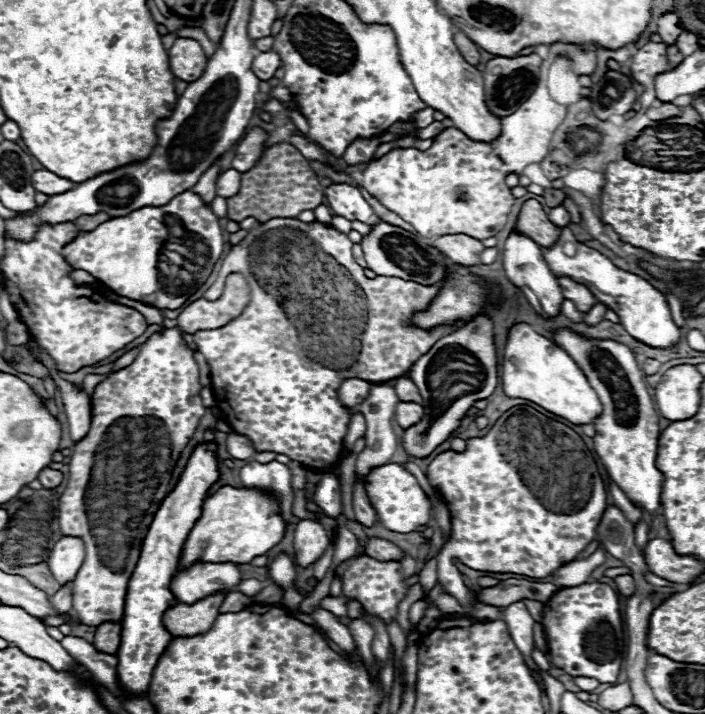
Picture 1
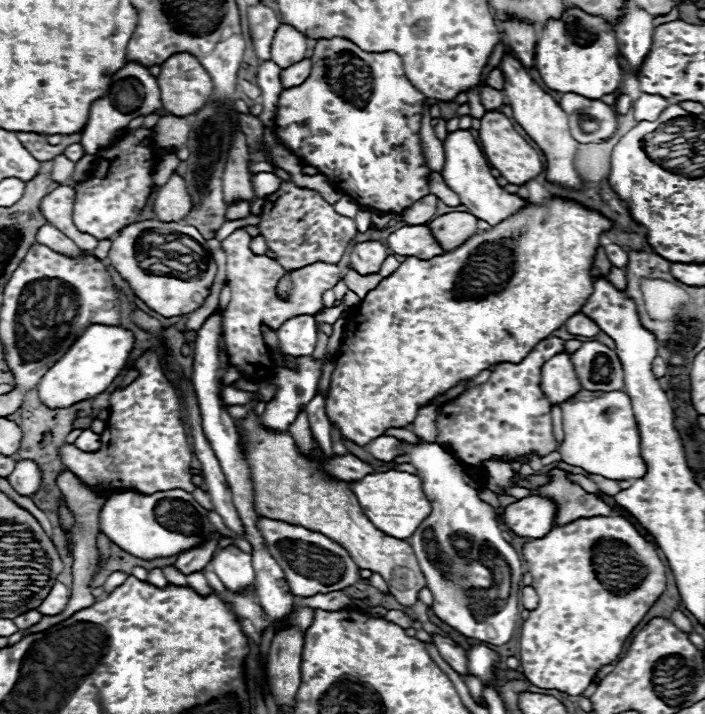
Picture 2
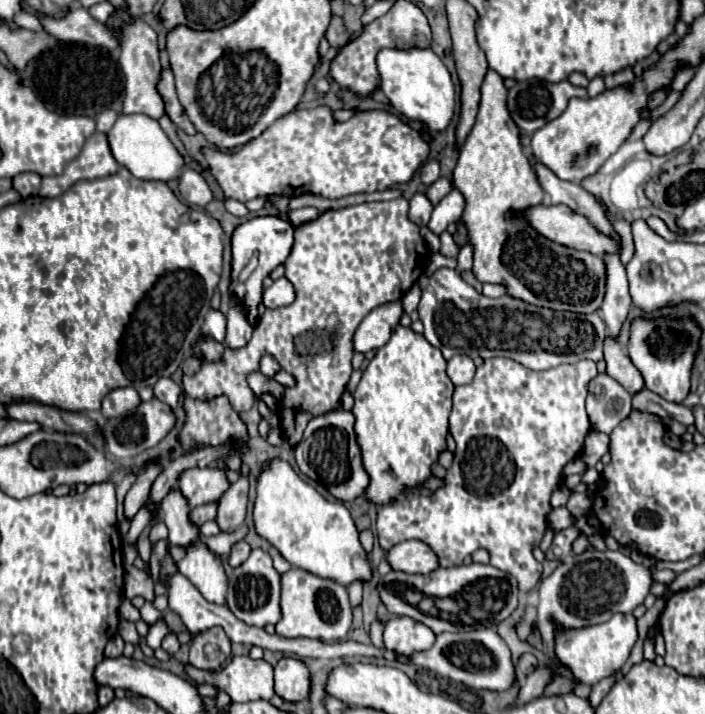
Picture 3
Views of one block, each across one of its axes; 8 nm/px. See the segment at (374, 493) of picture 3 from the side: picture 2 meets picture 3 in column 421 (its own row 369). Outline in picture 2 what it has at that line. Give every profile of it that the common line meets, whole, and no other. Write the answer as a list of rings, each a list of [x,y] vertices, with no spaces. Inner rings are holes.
[[[554,198],[548,208],[532,206],[532,212],[528,214],[528,218],[522,220],[522,224],[512,224],[512,226],[498,224],[492,230],[474,234],[462,246],[458,246],[458,248],[454,248],[454,250],[450,250],[450,252],[446,252],[442,256],[436,256],[436,258],[430,258],[430,260],[420,260],[416,256],[408,256],[388,278],[384,278],[374,290],[370,290],[366,294],[366,298],[362,300],[360,308],[356,308],[356,310],[352,310],[348,314],[346,338],[344,338],[344,342],[342,342],[338,354],[336,354],[338,364],[336,364],[336,368],[332,372],[330,388],[328,388],[328,394],[324,398],[324,402],[326,402],[324,408],[326,408],[326,416],[328,416],[330,424],[334,424],[340,430],[340,436],[344,440],[350,440],[350,442],[354,442],[358,446],[366,446],[368,442],[372,442],[372,438],[378,438],[388,428],[404,428],[404,426],[412,424],[420,408],[424,408],[436,396],[440,396],[446,390],[454,388],[462,380],[474,378],[476,374],[480,374],[482,370],[490,368],[492,364],[522,362],[528,356],[528,352],[536,346],[536,342],[540,342],[546,336],[550,336],[570,316],[574,316],[574,314],[578,314],[582,310],[584,302],[592,294],[592,274],[590,274],[590,268],[592,268],[592,260],[594,260],[594,250],[598,246],[598,236],[604,230],[608,230],[610,226],[612,226],[612,222],[606,220],[602,214],[590,212],[590,210],[582,208],[580,204],[576,204],[576,202]]]

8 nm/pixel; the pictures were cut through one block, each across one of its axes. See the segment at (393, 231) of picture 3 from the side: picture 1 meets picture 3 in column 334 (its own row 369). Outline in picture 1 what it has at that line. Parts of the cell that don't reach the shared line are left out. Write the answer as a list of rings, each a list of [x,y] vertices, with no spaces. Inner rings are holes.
[[[272,218],[258,224],[242,242],[232,246],[216,282],[204,292],[204,298],[218,300],[228,274],[238,272],[250,284],[250,306],[226,326],[194,334],[196,350],[204,354],[210,366],[216,406],[226,414],[224,418],[232,430],[250,438],[256,452],[286,454],[314,470],[330,470],[340,460],[342,440],[352,418],[352,412],[342,408],[336,396],[342,380],[364,378],[368,382],[386,382],[404,376],[436,340],[452,332],[446,326],[432,332],[404,328],[402,320],[414,310],[424,310],[436,296],[438,286],[422,286],[396,276],[366,278],[364,268],[352,258],[350,244],[348,236],[330,224],[306,224],[298,218]],[[336,284],[342,288],[340,298],[336,298]]]

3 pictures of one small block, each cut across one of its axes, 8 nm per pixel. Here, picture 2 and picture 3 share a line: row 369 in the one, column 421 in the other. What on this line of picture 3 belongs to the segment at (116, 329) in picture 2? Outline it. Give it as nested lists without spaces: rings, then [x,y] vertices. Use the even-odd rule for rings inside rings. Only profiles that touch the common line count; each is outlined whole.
[[[380,50],[376,62],[382,78],[380,90],[402,116],[426,124],[426,128],[432,132],[442,132],[448,128],[456,108],[454,84],[448,68],[432,50]]]

